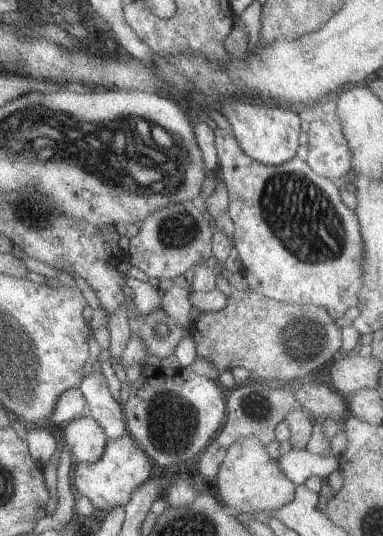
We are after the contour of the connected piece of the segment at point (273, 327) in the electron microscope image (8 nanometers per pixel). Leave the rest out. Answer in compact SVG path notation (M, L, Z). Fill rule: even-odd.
M233 289L224 309L202 312L192 323L197 357L206 359L220 373L247 369L251 379L289 381L310 379L314 369L318 377L323 366L339 356L341 329L334 317L312 305L286 305L259 293Z

